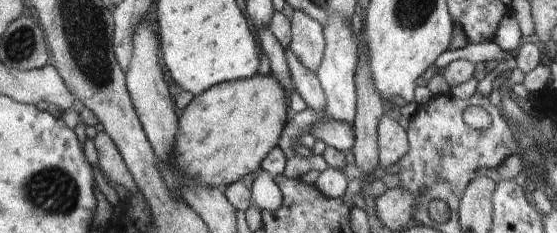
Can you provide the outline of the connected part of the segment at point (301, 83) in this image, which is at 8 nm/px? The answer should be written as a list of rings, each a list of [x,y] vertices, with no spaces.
[[[289,46],[284,48],[284,53],[296,92],[306,102],[306,105],[316,113],[317,117],[323,117],[326,97],[324,97],[317,74],[312,73],[310,69],[306,69],[302,59],[298,59]]]

